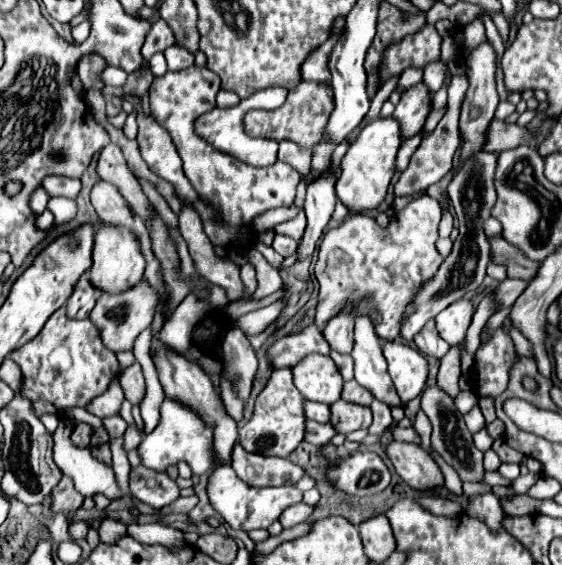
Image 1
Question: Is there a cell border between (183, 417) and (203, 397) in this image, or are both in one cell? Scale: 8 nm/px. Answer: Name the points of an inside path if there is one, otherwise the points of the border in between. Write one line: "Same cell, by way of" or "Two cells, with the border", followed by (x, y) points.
Two cells, with the border (166, 398), (176, 400), (178, 403), (188, 406), (188, 409), (195, 411), (204, 420), (204, 423), (207, 423), (212, 428), (215, 464), (217, 466)

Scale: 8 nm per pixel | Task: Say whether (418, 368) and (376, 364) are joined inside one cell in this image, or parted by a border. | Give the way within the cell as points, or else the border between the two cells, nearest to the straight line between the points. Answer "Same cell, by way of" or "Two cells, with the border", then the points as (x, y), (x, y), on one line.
Two cells, with the border (382, 343), (381, 348), (384, 359), (387, 361), (388, 375), (392, 378), (392, 383), (400, 399), (406, 404)

